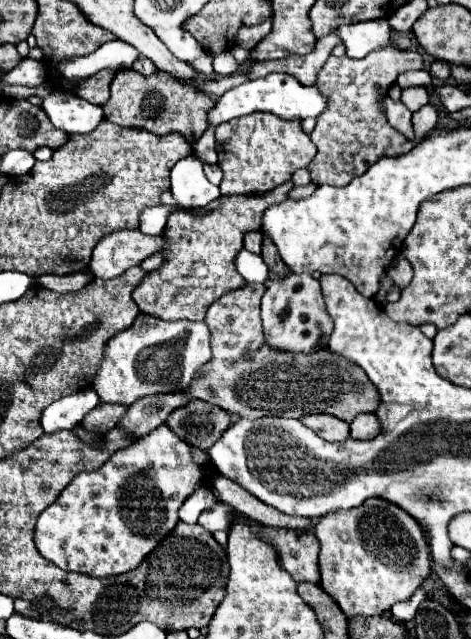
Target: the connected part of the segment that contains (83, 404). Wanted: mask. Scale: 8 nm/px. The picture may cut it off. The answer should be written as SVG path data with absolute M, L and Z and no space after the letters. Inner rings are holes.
M86 388L82 392L64 396L50 406L42 410L40 416L40 426L44 432L58 432L58 430L70 430L82 422L82 418L100 404L98 394L94 388Z

